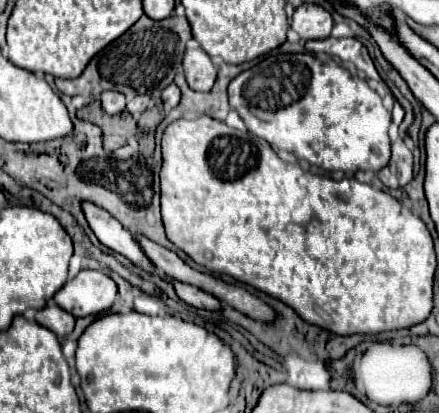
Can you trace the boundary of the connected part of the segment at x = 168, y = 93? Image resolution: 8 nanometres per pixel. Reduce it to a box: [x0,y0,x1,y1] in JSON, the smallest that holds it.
[163,83,181,111]

